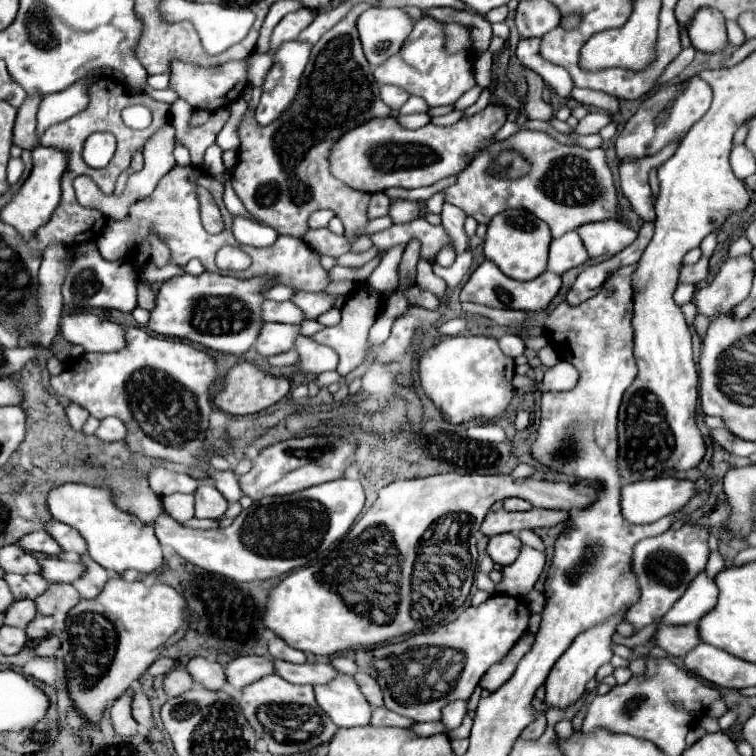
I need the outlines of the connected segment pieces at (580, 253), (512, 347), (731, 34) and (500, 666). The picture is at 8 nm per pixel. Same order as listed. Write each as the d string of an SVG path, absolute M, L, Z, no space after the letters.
M566 232L560 238L554 238L548 254L548 270L564 274L570 268L576 268L588 260L588 252L576 232Z
M504 334L504 336L500 336L498 338L498 344L500 344L500 350L506 354L506 356L510 356L510 358L516 358L516 356L522 356L522 352L524 352L524 342L522 342L522 338L520 336L516 336L516 334Z
M726 22L726 28L728 28L728 38L730 38L730 44L734 44L734 46L740 46L746 38L744 38L744 32L742 32L742 28L736 24L736 22Z
M526 632L526 634L514 644L514 648L512 648L498 664L494 664L494 666L482 676L480 686L486 688L486 690L490 690L490 692L494 692L494 690L500 688L506 680L510 680L510 676L514 674L518 662L522 660L522 656L524 656L526 652L530 652L532 644L534 644L534 634Z

